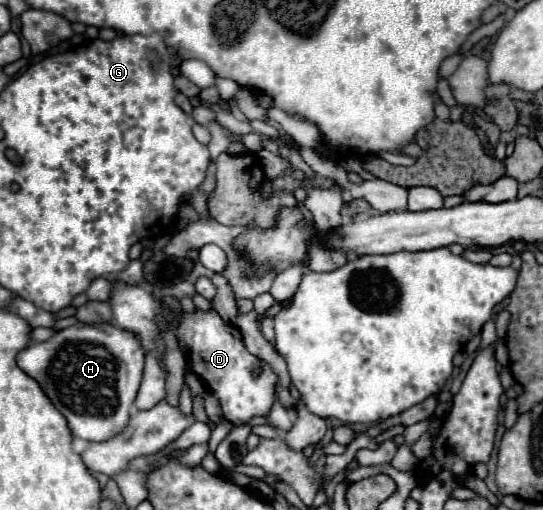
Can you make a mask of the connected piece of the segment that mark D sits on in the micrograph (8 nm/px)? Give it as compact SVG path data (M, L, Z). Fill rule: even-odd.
M195 311L181 317L175 327L175 335L179 337L179 345L187 349L189 363L187 367L195 371L221 401L223 415L233 425L247 423L251 417L267 415L275 401L275 383L277 377L267 363L263 363L263 373L259 377L251 377L251 369L257 365L257 357L247 353L241 333L237 327L225 323L215 311Z

